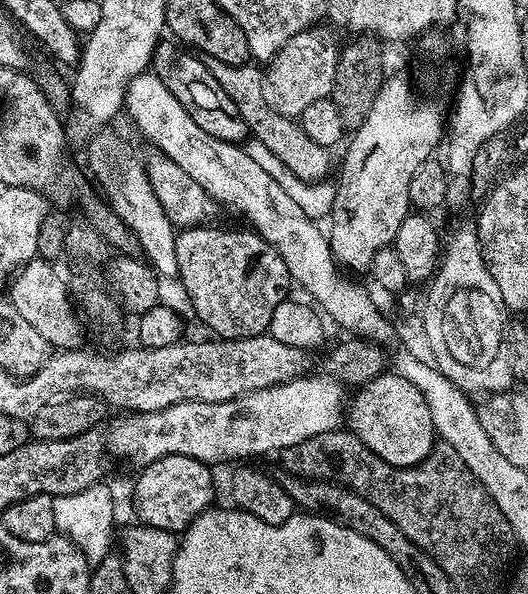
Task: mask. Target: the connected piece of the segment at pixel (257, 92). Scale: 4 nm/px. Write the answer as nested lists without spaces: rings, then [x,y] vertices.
[[[211,55],[205,56],[204,62],[206,68],[212,73],[212,77],[220,81],[220,91],[236,105],[238,116],[246,122],[249,134],[253,138],[259,139],[271,153],[280,157],[280,161],[288,165],[288,169],[292,169],[301,179],[312,183],[329,176],[326,174],[330,171],[331,152],[327,148],[316,145],[316,141],[312,141],[312,137],[308,137],[308,133],[304,133],[291,116],[276,113],[272,105],[264,101],[263,72],[259,68],[257,71],[254,65],[230,67],[224,61],[216,61],[216,57]]]

